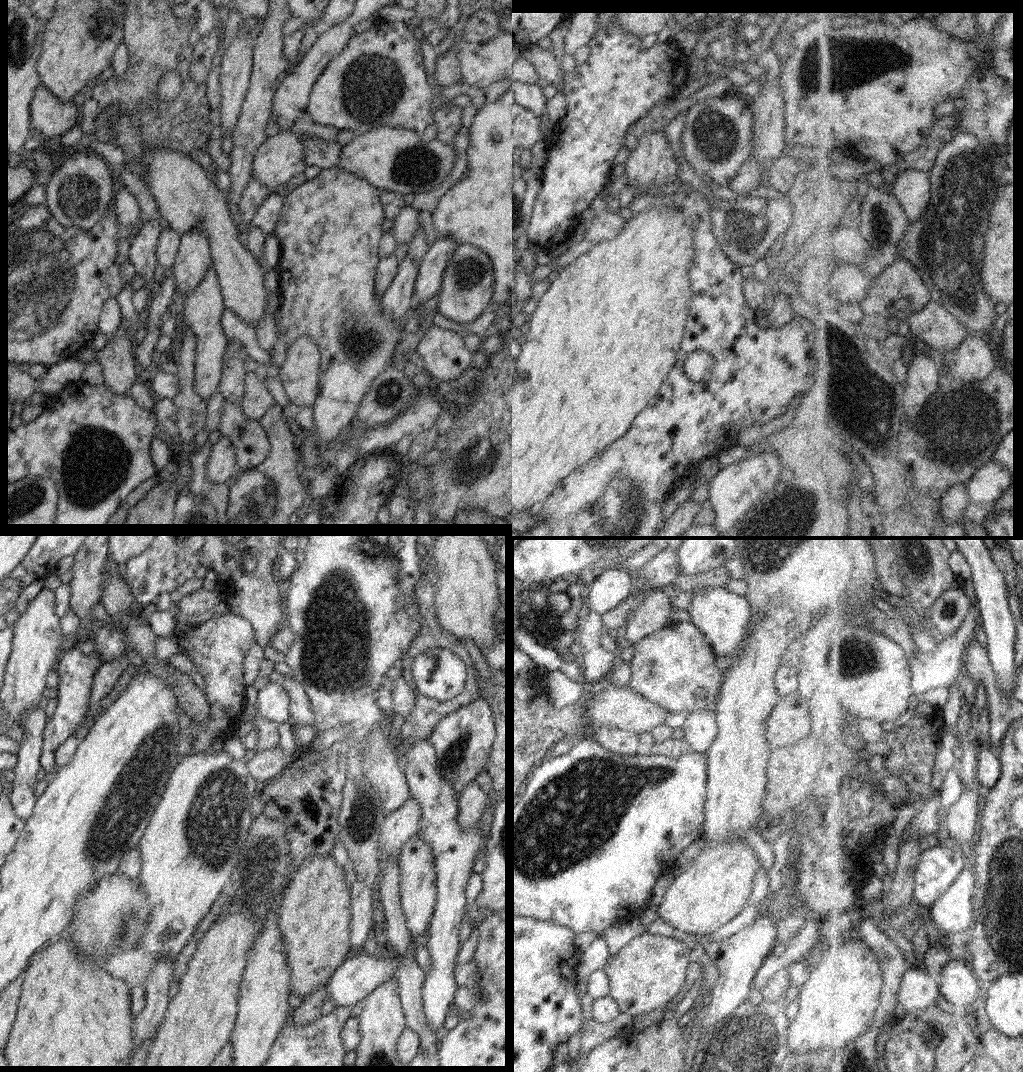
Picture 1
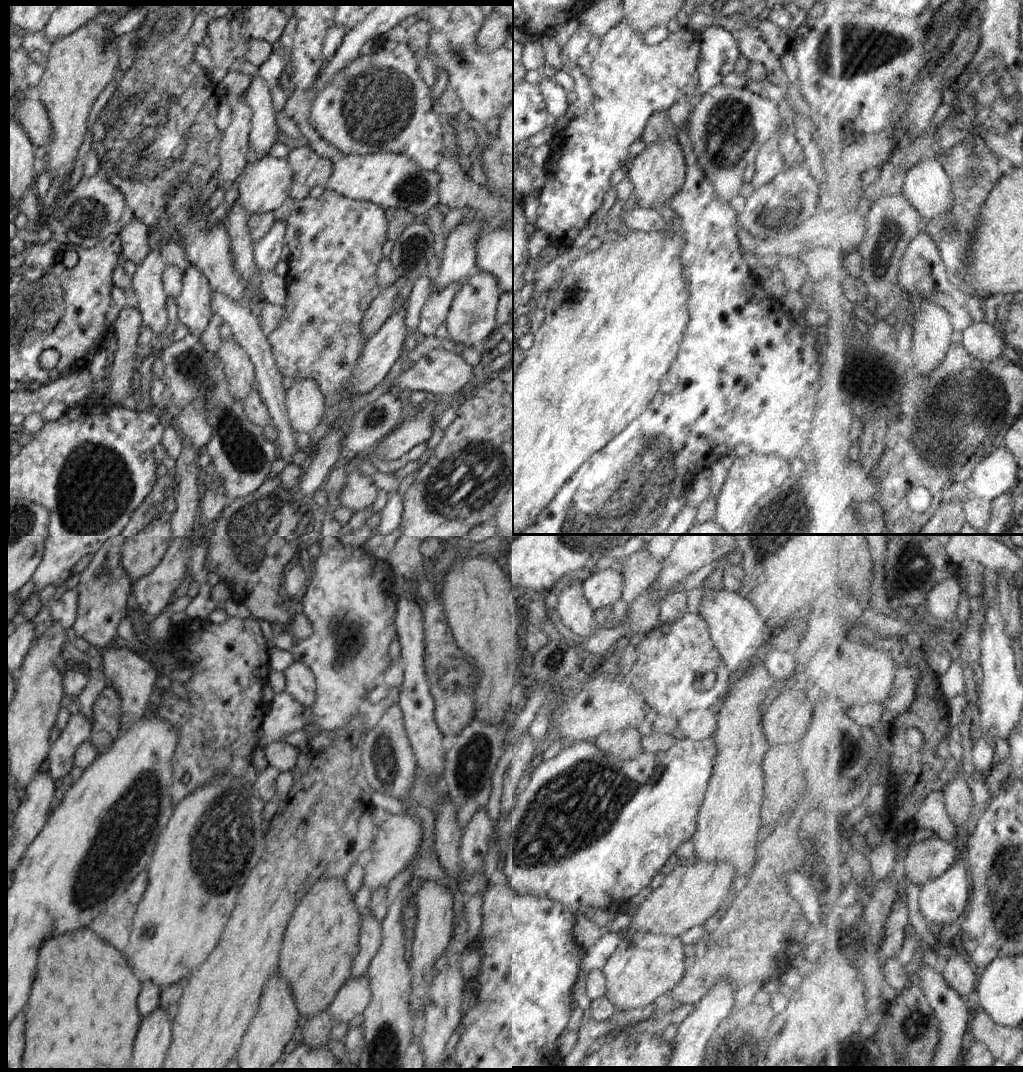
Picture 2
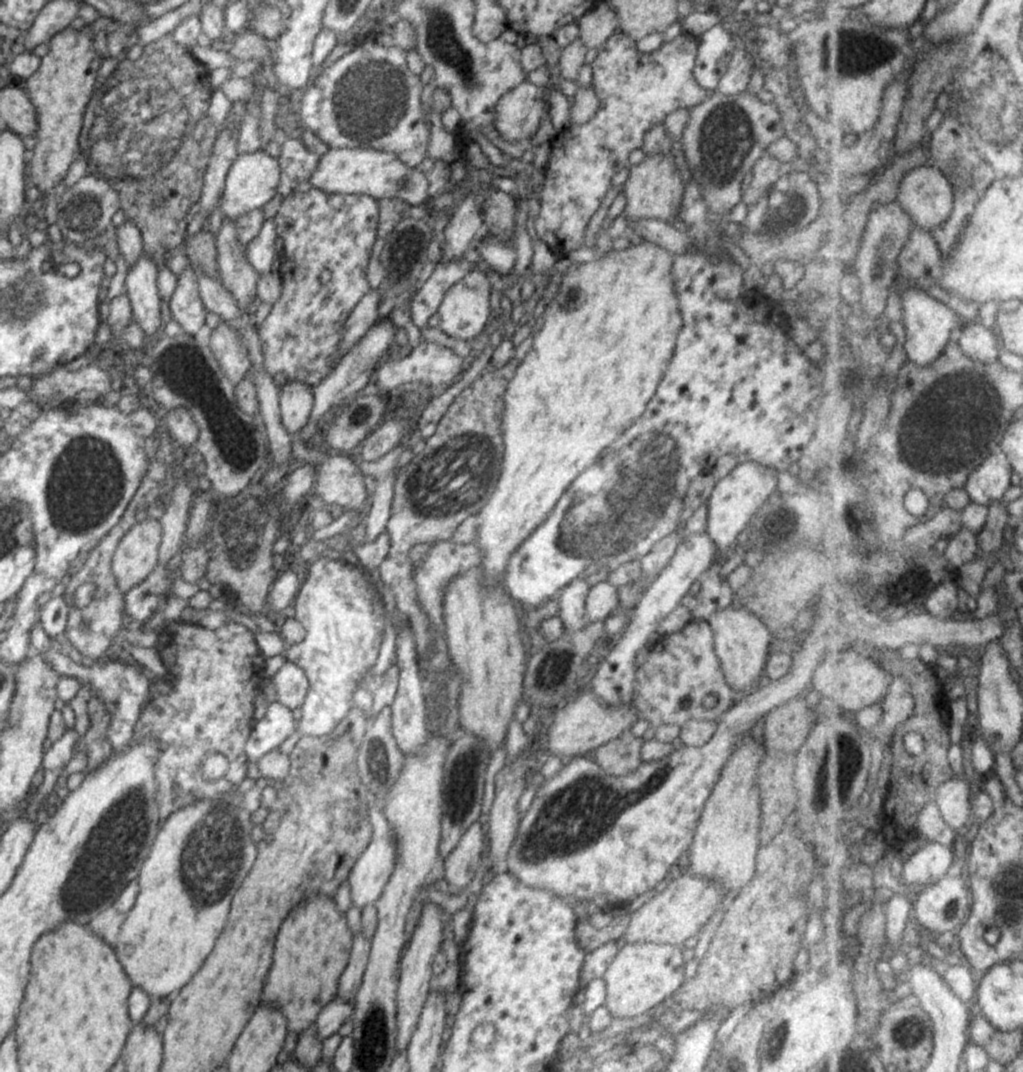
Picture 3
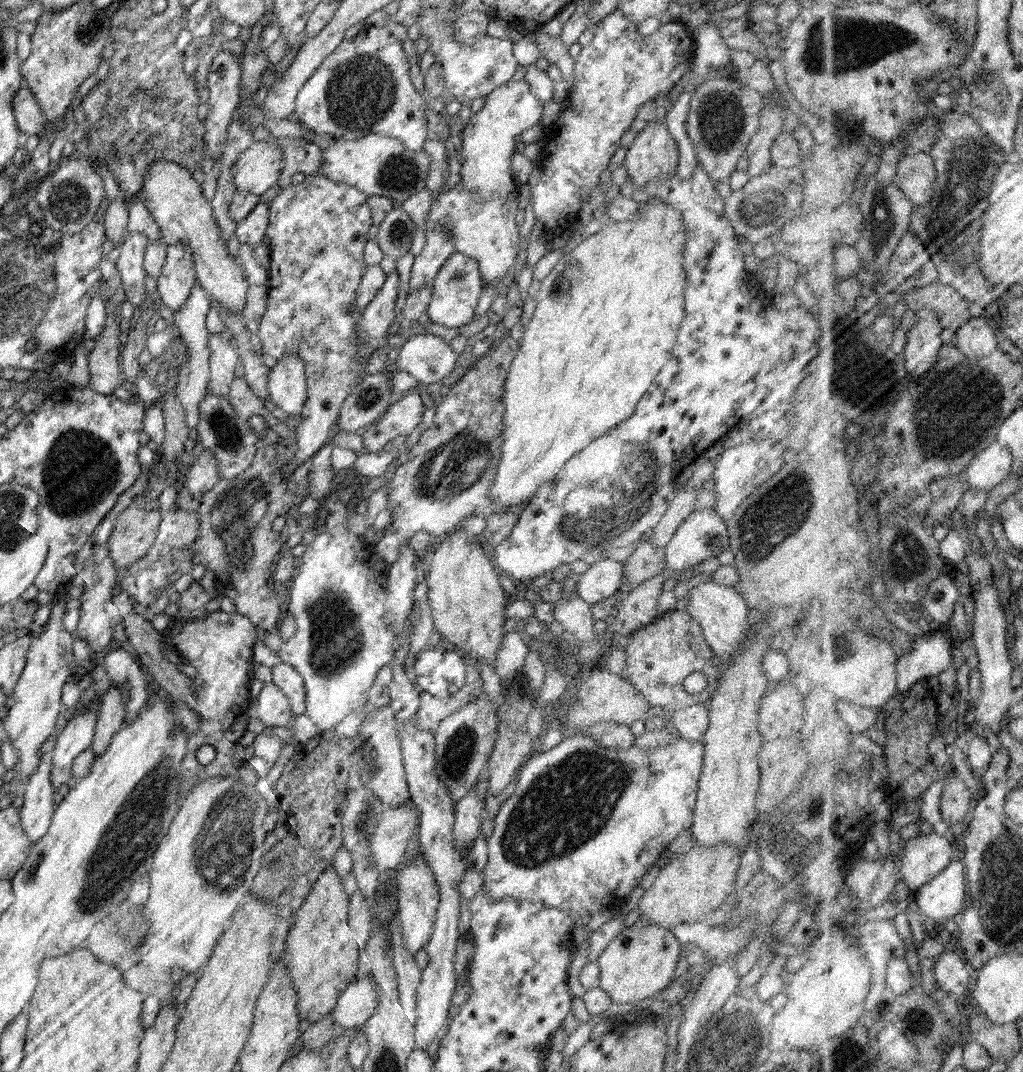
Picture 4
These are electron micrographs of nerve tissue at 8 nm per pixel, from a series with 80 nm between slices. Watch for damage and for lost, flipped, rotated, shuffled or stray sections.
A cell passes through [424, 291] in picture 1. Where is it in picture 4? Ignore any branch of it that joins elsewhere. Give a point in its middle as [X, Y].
[440, 247]

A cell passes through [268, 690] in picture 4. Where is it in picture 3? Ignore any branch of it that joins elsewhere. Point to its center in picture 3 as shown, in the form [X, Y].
[271, 732]

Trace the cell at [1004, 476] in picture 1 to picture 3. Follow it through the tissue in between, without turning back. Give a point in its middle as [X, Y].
[991, 483]

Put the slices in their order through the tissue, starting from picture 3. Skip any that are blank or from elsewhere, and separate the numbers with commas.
3, 2, 4, 1

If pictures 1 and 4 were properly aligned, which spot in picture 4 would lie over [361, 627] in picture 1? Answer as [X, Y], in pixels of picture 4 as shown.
[362, 625]

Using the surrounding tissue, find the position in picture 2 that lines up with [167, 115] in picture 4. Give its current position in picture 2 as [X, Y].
[182, 129]

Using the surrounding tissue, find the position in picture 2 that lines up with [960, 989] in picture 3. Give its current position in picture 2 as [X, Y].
[960, 983]

